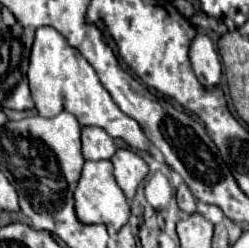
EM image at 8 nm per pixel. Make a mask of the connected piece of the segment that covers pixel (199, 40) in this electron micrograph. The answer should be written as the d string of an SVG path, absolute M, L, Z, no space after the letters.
M198 34L190 46L190 62L196 78L204 86L204 90L214 90L222 78L222 64L218 60L218 52L212 40L206 34Z

